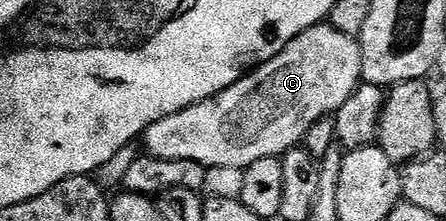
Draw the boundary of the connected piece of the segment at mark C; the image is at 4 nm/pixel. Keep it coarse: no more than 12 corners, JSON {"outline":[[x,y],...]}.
{"outline":[[329,24],[146,132],[153,158],[246,168],[361,84]]}

